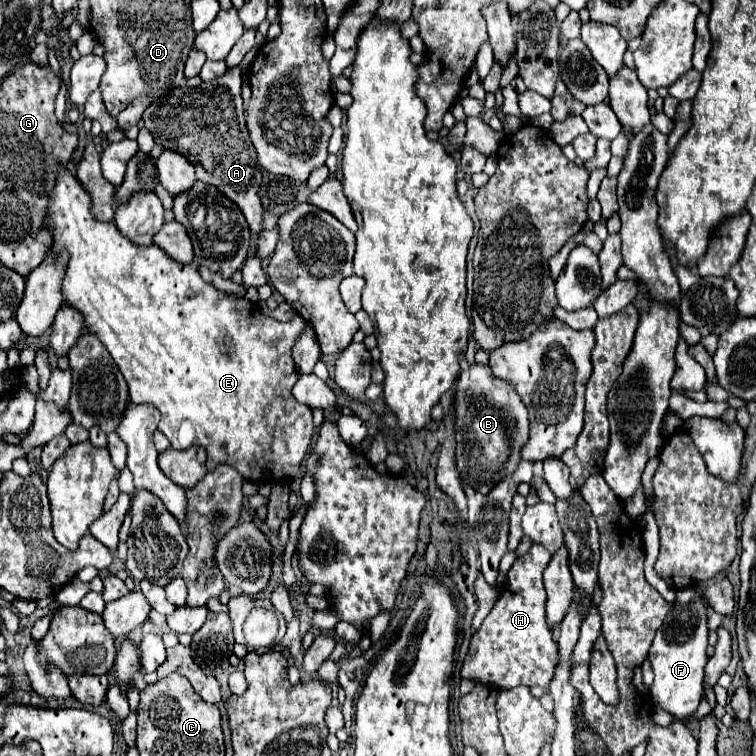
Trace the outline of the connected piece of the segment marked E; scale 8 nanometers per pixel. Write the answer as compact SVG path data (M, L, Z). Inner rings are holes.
M63 168L59 172L57 178L57 186L51 194L51 208L49 208L49 218L47 224L53 228L53 252L59 252L61 248L67 248L71 258L67 264L67 272L63 278L63 296L67 300L67 304L71 304L73 308L77 308L83 318L85 318L85 330L91 330L97 334L97 338L105 344L105 348L109 350L109 354L113 356L115 364L119 366L121 374L127 380L129 386L129 396L131 402L149 402L155 408L159 408L161 412L161 422L159 422L159 430L169 438L173 448L185 448L189 446L189 438L185 438L185 426L193 430L193 440L191 444L199 444L207 450L207 472L213 472L219 464L227 464L233 466L245 480L251 482L273 482L273 480L293 480L309 452L309 446L313 442L313 416L311 416L311 408L307 408L305 404L299 404L291 390L295 386L295 382L299 380L299 372L295 368L293 356L291 356L291 348L297 342L297 338L307 330L313 328L307 320L303 320L303 316L295 316L289 322L279 322L267 314L263 314L251 300L247 298L237 298L229 292L221 292L215 286L207 284L201 280L199 272L197 272L197 264L175 264L161 248L157 248L155 244L141 248L135 244L129 244L129 240L125 236L121 236L117 232L117 228L111 222L97 222L91 214L89 214L89 196L83 190L83 186L79 184L79 180L67 170Z

